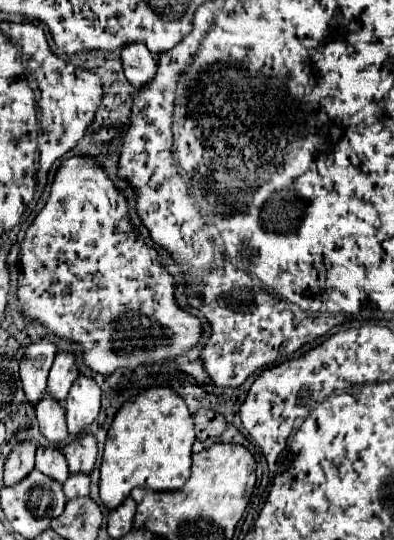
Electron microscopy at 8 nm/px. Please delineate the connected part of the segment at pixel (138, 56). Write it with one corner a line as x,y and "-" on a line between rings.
128,43
128,45
122,47
120,53
122,53
120,57
122,57
122,65
124,65
124,75
136,89
146,85
154,77
154,73
156,73
156,59
146,49
146,45
142,45
142,43

